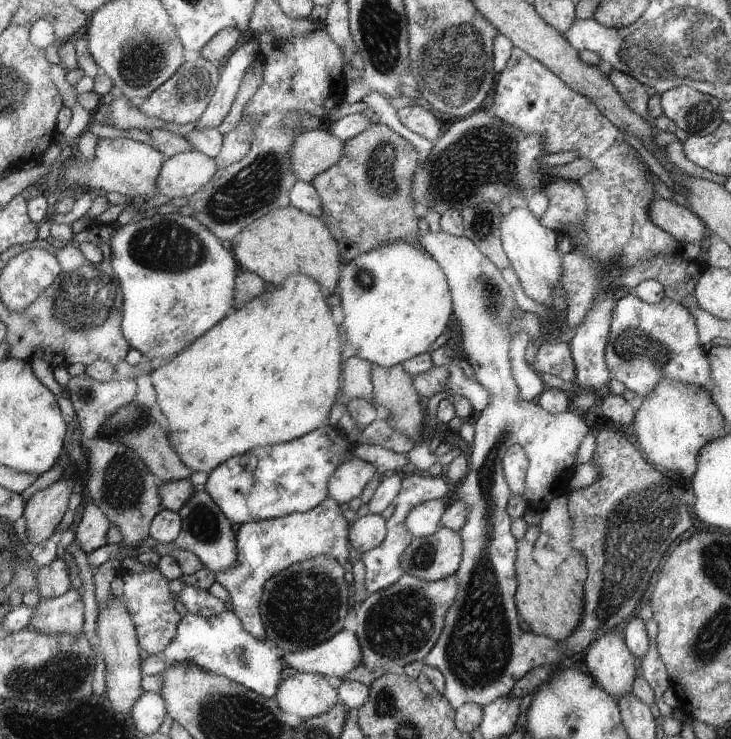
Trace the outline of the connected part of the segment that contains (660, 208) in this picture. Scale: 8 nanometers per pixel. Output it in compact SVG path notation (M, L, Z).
M657 196L647 208L649 222L673 236L677 242L699 242L709 230L685 204L677 200L663 200Z

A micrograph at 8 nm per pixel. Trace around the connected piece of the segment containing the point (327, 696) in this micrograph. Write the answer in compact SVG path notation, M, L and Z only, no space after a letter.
M297 672L279 684L275 700L283 712L291 712L301 720L311 720L337 706L339 694L335 684L325 676Z

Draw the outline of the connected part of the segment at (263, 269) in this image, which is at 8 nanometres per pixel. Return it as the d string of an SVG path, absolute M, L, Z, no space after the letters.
M277 208L275 212L269 212L263 218L257 218L253 224L249 224L243 232L239 242L233 246L233 254L237 256L237 262L243 266L245 272L241 272L235 280L235 308L247 306L251 300L257 300L263 296L265 286L273 284L275 288L281 288L287 276L299 274L317 280L327 296L337 294L339 290L339 278L337 268L341 262L339 244L333 238L331 230L323 224L321 218L315 218L311 214L305 214L297 208Z

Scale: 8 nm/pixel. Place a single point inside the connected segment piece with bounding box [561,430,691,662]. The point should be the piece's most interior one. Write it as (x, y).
(622, 523)

